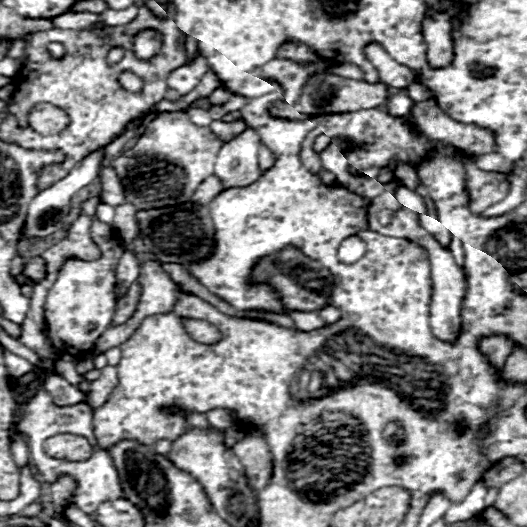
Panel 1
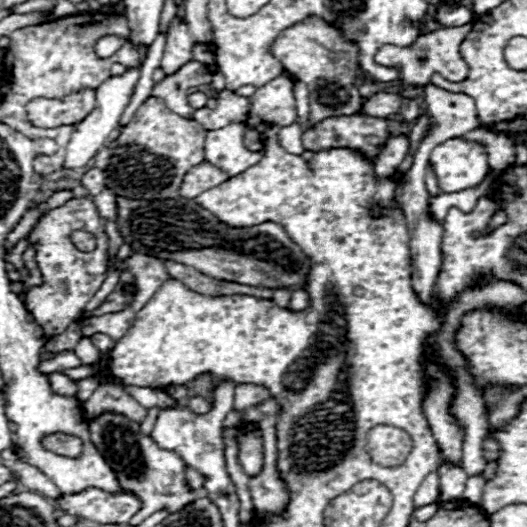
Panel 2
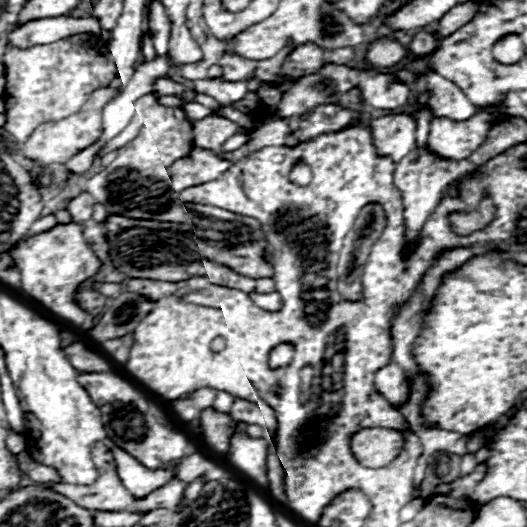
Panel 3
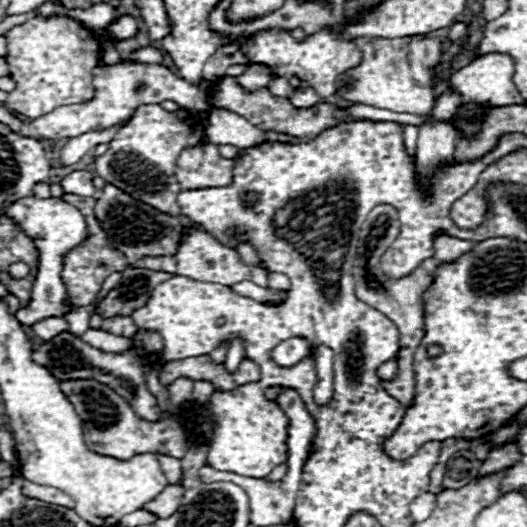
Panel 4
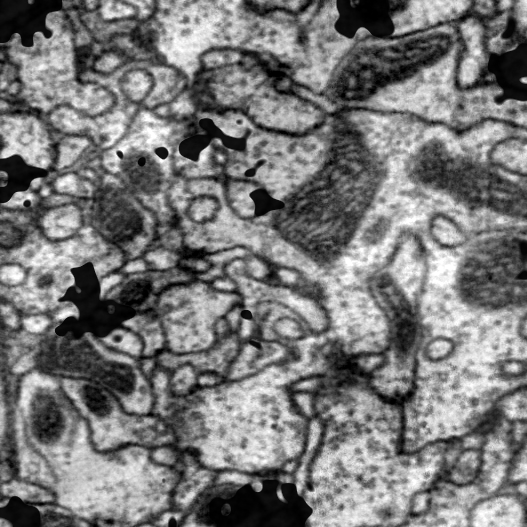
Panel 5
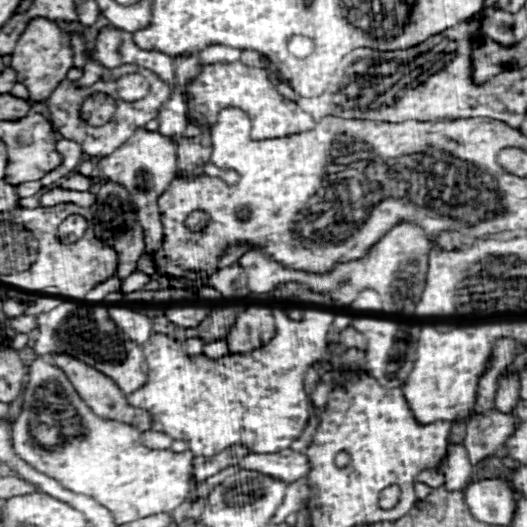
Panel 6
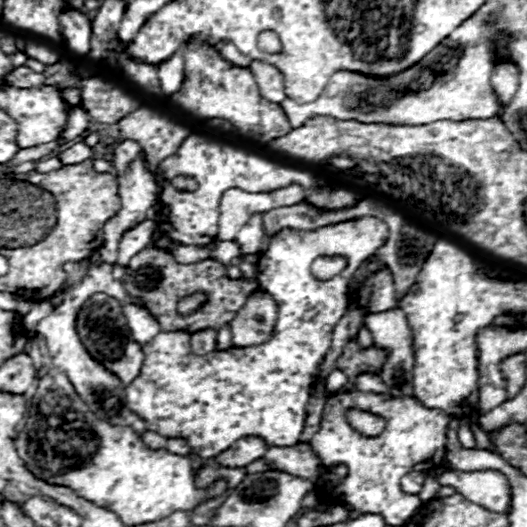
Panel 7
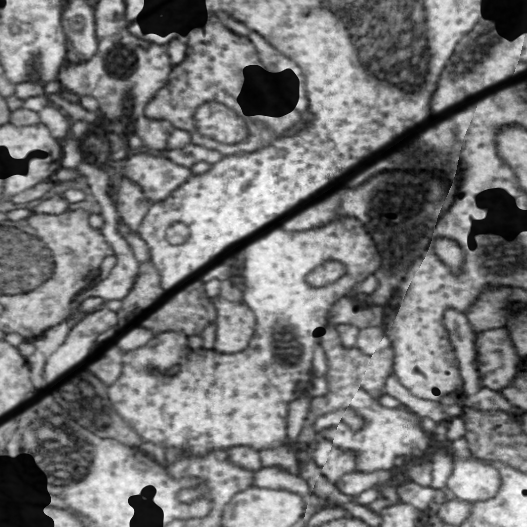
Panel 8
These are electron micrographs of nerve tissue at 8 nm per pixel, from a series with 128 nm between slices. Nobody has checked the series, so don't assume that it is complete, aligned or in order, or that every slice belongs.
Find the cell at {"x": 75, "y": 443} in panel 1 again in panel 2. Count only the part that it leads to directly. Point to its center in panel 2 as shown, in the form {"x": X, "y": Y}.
{"x": 61, "y": 444}

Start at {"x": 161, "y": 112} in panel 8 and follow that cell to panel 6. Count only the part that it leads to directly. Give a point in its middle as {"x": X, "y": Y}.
{"x": 219, "y": 87}

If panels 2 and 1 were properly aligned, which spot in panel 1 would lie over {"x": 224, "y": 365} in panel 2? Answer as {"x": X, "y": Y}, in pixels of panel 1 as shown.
{"x": 236, "y": 375}

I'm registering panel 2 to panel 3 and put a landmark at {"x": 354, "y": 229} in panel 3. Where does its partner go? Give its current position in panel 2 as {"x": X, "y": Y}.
{"x": 366, "y": 231}

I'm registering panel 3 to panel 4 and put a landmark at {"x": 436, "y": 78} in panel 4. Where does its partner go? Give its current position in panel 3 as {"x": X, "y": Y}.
{"x": 428, "y": 71}

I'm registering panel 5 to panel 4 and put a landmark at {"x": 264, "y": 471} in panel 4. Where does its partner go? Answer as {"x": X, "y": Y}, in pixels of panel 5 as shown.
{"x": 264, "y": 471}

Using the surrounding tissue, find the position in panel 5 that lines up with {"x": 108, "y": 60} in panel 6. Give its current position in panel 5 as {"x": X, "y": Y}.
{"x": 109, "y": 54}

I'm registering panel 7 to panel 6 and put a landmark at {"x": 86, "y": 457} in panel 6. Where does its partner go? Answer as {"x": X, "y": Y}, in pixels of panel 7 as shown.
{"x": 88, "y": 462}

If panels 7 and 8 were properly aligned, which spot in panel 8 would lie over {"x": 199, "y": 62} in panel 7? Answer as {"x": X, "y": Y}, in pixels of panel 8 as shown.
{"x": 210, "y": 51}

